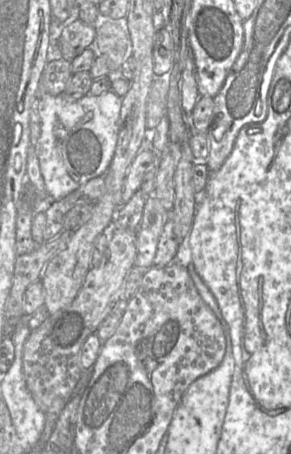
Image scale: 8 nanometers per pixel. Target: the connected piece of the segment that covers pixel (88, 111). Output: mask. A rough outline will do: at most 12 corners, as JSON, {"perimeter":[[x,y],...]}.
{"perimeter":[[122,97],[38,98],[56,201],[108,170]]}

